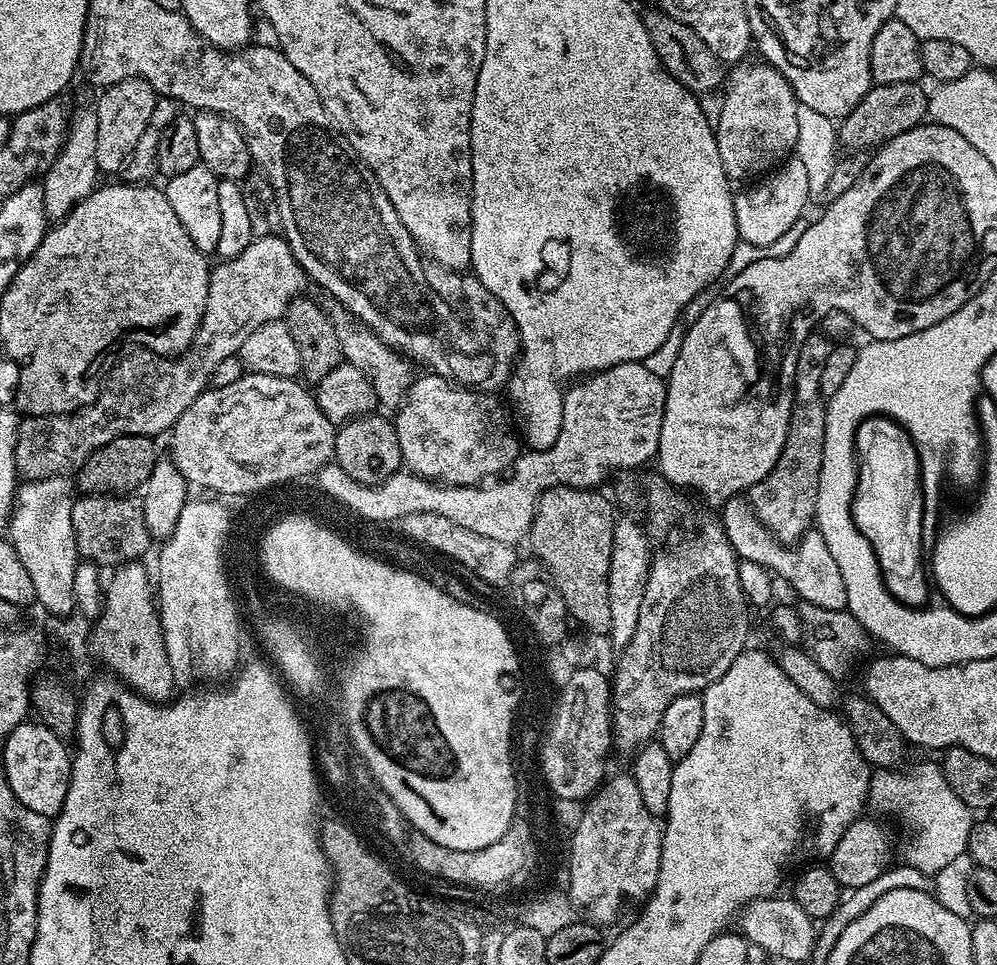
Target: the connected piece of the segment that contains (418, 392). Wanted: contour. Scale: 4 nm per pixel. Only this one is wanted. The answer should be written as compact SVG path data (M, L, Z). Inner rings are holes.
M417 375L413 379L403 404L394 416L403 467L416 476L437 484L483 484L507 473L520 455L522 444L517 433L510 427L505 405L500 405L494 397L487 396L484 390L461 386L447 376L427 375Z

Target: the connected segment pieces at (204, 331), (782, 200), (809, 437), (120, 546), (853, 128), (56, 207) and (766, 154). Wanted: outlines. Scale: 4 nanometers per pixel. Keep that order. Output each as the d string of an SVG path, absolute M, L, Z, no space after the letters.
M283 235L255 237L252 243L246 246L245 250L236 257L229 259L221 259L220 265L213 267L210 271L210 286L208 287L208 297L206 298L206 310L202 322L196 331L196 337L190 347L181 352L175 358L160 356L156 352L149 352L147 350L132 350L129 356L124 356L112 368L112 373L107 373L106 379L103 381L100 395L96 397L93 404L87 404L85 408L80 408L77 412L67 412L61 416L30 416L19 421L16 430L16 471L21 477L28 480L44 480L48 476L63 476L65 474L72 474L79 470L86 461L90 458L90 454L94 454L94 450L98 450L102 446L106 446L106 442L114 442L114 438L122 438L123 436L150 436L153 438L159 437L159 432L167 433L174 425L176 420L189 406L191 406L200 395L213 383L216 372L219 366L226 358L237 355L242 346L242 342L246 339L253 330L258 326L262 326L266 322L274 322L275 320L284 320L289 306L293 300L301 295L300 292L306 285L306 277L303 266L298 263L292 253L292 247L284 239Z
M790 158L755 184L733 197L736 228L743 241L752 245L768 245L784 234L798 218L803 217L804 208L812 196L807 171L800 160Z
M813 334L802 342L798 350L796 377L792 383L792 413L786 442L774 470L762 478L753 488L747 489L746 499L752 506L752 512L762 522L762 526L772 535L777 536L779 543L791 546L804 537L805 532L813 527L818 502L820 471L824 457L824 439L826 438L826 398L822 394L822 373L826 367L826 358L830 358L833 341Z
M84 494L72 501L72 525L76 531L76 551L85 561L97 566L119 566L141 559L140 555L154 544L148 533L144 505L131 495Z
M917 81L873 84L861 100L856 101L854 110L838 124L838 140L848 150L872 150L887 140L898 138L898 134L919 128L928 114L929 93L920 89Z
M95 107L80 108L73 111L68 125L68 136L64 139L62 150L55 162L43 173L44 209L49 221L59 222L67 216L74 206L78 206L97 187L98 169L96 151L98 150L98 114Z
M748 63L731 65L722 92L722 118L714 130L722 170L732 182L748 182L751 176L760 178L771 173L795 149L798 138L797 93L771 64Z

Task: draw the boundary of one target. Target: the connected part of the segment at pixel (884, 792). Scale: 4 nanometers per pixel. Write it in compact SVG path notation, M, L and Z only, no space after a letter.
M937 761L916 764L905 776L898 773L891 768L873 771L868 782L868 800L904 823L908 837L904 840L903 863L932 878L955 857L967 852L974 812L950 790L944 769Z

